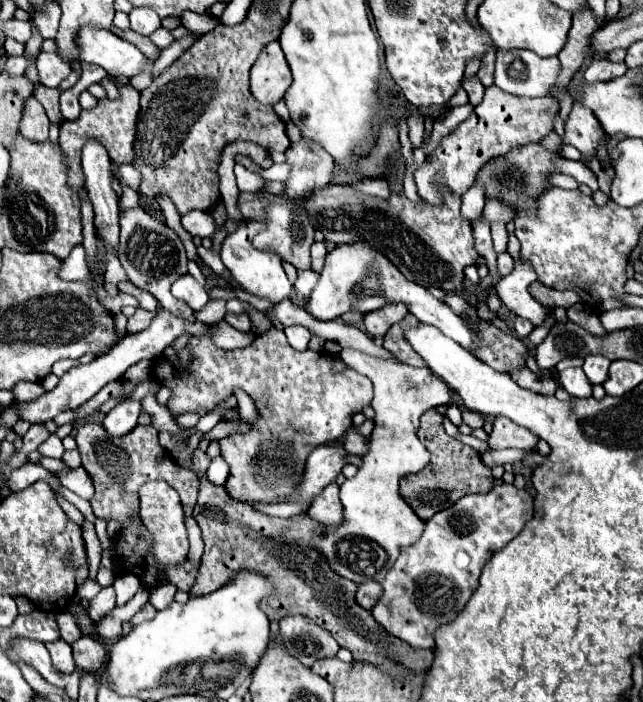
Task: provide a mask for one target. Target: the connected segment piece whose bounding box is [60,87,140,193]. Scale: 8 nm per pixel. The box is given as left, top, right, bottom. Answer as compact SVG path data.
M130 87L130 95L120 95L118 99L100 99L98 105L94 109L82 111L78 121L64 121L60 127L60 147L64 151L64 161L70 165L68 167L68 179L70 179L70 187L74 191L82 191L84 187L84 175L82 175L82 167L80 167L80 149L86 143L88 137L94 137L98 141L104 143L104 147L110 153L110 159L116 165L122 163L132 163L134 159L134 137L136 137L136 117L138 117L138 101L140 101L140 93Z

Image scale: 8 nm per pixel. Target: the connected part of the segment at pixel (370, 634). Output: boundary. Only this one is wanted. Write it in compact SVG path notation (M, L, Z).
M204 471L196 473L196 477L200 481L200 487L198 487L198 505L194 507L194 519L198 521L198 525L202 529L202 539L204 539L206 547L204 547L202 565L198 569L196 583L190 589L192 595L206 595L206 593L220 589L236 571L240 571L240 567L256 569L256 571L268 575L268 579L272 579L272 583L276 583L276 595L272 595L272 599L264 599L264 603L262 603L264 613L268 615L270 621L274 621L274 619L278 621L286 615L304 615L304 617L316 621L320 627L328 629L340 647L346 647L354 653L356 661L368 661L376 667L384 667L392 677L400 677L400 675L404 675L404 671L424 671L432 665L432 661L434 661L432 651L416 651L416 649L408 647L408 643L400 643L400 639L392 639L392 635L388 635L372 619L370 611L362 609L354 601L356 583L342 579L340 575L330 571L330 567L328 567L328 563L324 563L324 557L320 555L320 551L316 551L316 547L312 547L312 543L310 543L310 535L316 531L322 531L324 525L316 523L308 515L304 515L304 519L294 519L294 517L292 519L274 519L274 517L262 515L262 513L254 511L250 505L234 501L224 487L216 487L214 483L210 483Z

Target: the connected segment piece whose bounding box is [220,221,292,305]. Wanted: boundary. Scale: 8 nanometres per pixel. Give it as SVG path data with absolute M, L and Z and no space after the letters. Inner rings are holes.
M242 221L242 225L236 229L236 233L228 235L224 241L222 241L222 251L220 251L220 257L222 257L222 263L226 265L226 269L232 273L232 279L234 283L244 289L246 293L258 297L258 299L266 299L270 301L272 305L284 301L290 297L292 293L292 283L288 281L284 269L282 269L282 259L272 253L272 251L256 251L252 247L252 237L256 235L256 231L264 227L264 223L256 223L256 221Z

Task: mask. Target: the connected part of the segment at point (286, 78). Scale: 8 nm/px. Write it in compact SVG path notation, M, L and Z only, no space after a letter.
M278 41L268 43L250 71L250 91L260 103L278 103L292 85L292 73Z

